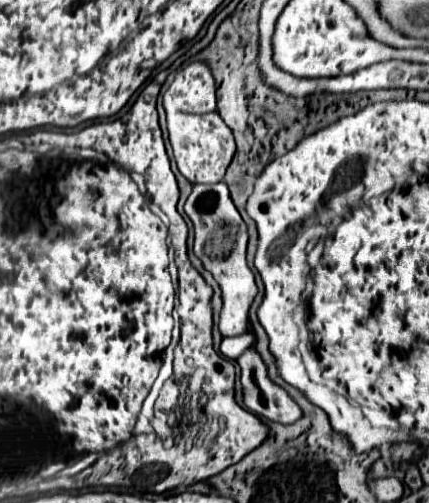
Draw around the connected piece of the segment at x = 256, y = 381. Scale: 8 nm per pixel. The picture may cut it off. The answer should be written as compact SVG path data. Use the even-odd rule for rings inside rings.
M250 347L237 359L241 368L241 384L244 389L244 405L258 417L276 423L294 423L302 413L300 407L288 397L288 393L274 385L266 375L266 365L260 355ZM248 373L248 377L246 377Z

